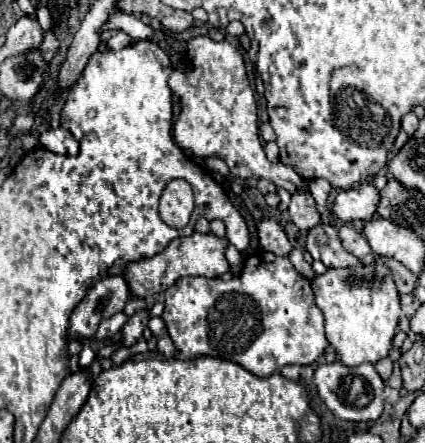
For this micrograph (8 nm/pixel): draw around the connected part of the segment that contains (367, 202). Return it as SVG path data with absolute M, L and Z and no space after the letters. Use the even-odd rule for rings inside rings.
M363 182L357 188L349 190L339 190L331 214L343 222L353 222L353 220L371 220L375 214L379 202L379 192L375 190L373 184Z

